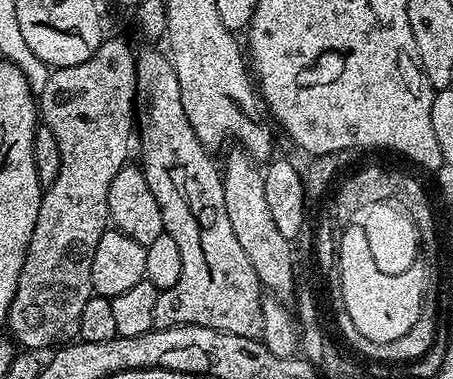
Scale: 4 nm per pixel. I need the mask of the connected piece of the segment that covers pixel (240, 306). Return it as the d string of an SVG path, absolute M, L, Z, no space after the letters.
M156 49L136 53L136 88L148 96L144 122L138 125L139 164L158 199L164 232L178 243L182 254L182 275L174 287L163 290L154 307L154 326L158 329L197 325L225 329L234 335L262 335L262 286L246 251L230 227L226 215L224 179L219 164L212 162L197 126L190 123L182 103L178 75L167 52Z

